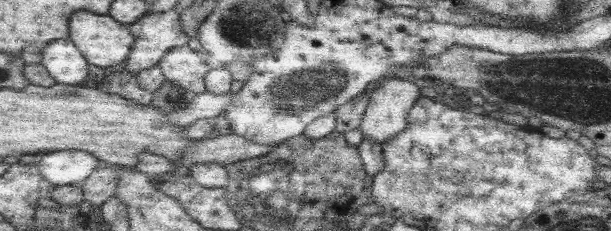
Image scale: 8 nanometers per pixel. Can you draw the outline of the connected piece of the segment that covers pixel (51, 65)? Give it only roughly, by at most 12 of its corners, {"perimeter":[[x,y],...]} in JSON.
{"perimeter":[[69,39],[47,43],[41,65],[57,85],[87,79],[87,59]]}

